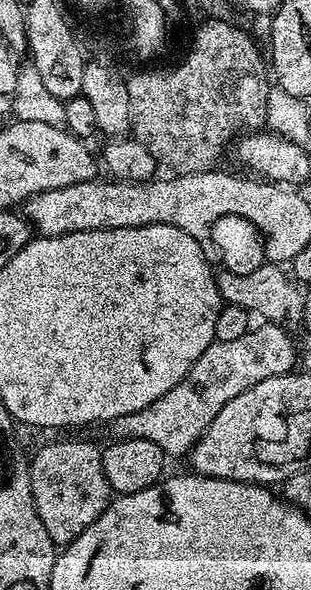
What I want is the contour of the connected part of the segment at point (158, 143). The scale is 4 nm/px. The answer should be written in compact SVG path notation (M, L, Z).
M210 17L205 21L209 22L194 32L189 51L170 70L141 70L124 79L130 104L131 136L139 140L162 167L170 166L173 169L170 171L177 174L214 169L225 154L225 145L246 132L260 131L267 116L271 74L262 47L260 50L252 36L240 30L233 20Z

